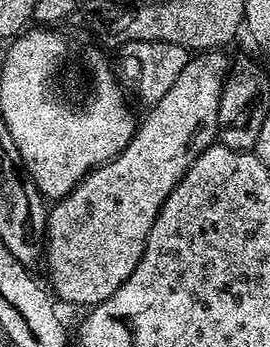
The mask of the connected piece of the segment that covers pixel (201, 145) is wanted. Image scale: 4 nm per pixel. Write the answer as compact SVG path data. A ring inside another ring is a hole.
M222 50L205 51L196 54L194 57L188 58L185 69L181 69L181 73L177 77L177 81L173 81L169 93L165 93L165 97L161 97L161 101L150 104L148 113L144 119L138 120L135 128L135 135L129 141L129 145L125 145L125 149L115 159L110 159L107 163L102 163L100 167L96 167L91 171L77 186L63 199L58 200L48 210L47 213L47 242L45 244L45 267L47 263L47 271L51 274L50 290L53 292L56 300L64 299L67 303L76 303L82 309L90 309L95 304L105 301L113 293L117 293L117 289L129 277L129 273L133 273L133 269L137 265L137 261L141 261L143 250L147 244L149 237L149 229L153 229L153 221L157 217L157 213L165 205L165 201L169 197L169 193L173 193L175 186L181 181L181 177L185 177L185 173L193 165L193 161L197 161L197 157L201 157L201 153L209 146L212 146L217 139L217 128L215 118L219 112L219 102L221 101L221 93L223 92L223 84L229 74L227 68L227 59Z

